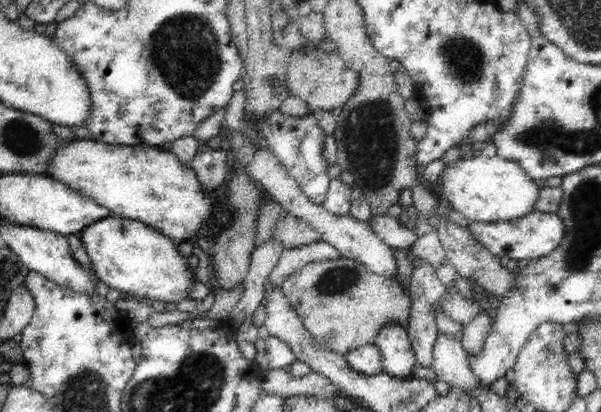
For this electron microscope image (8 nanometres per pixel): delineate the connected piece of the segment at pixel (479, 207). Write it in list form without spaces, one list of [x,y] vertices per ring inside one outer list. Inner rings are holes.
[[[498,155],[485,158],[473,156],[458,159],[445,165],[441,175],[443,193],[438,194],[443,203],[451,204],[454,211],[463,213],[469,222],[491,223],[514,220],[535,211],[539,197],[538,181],[531,180],[519,163]]]

